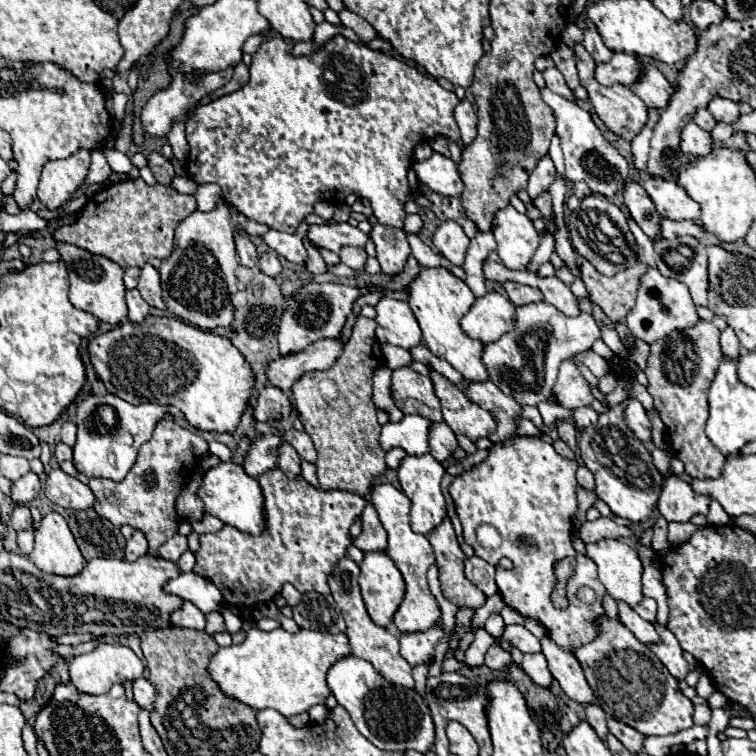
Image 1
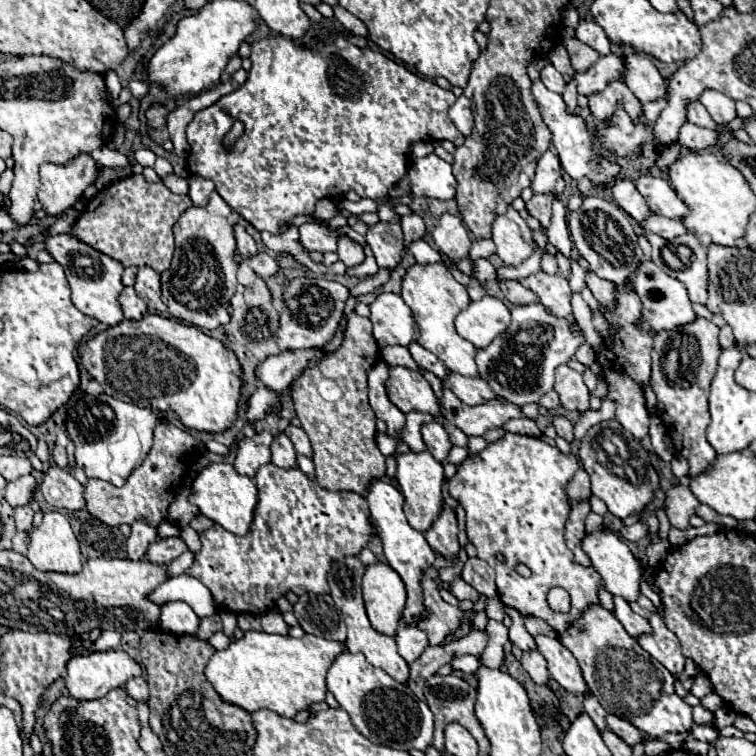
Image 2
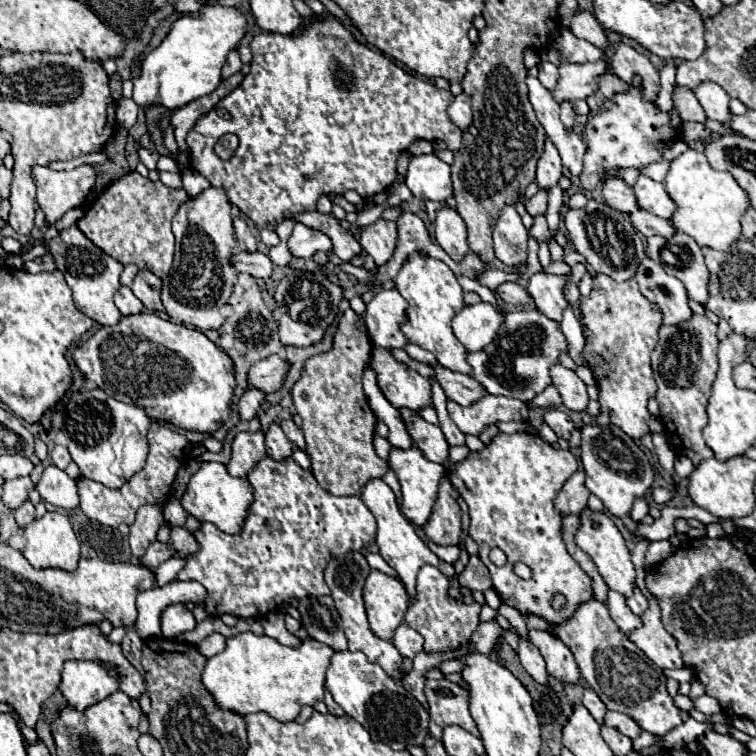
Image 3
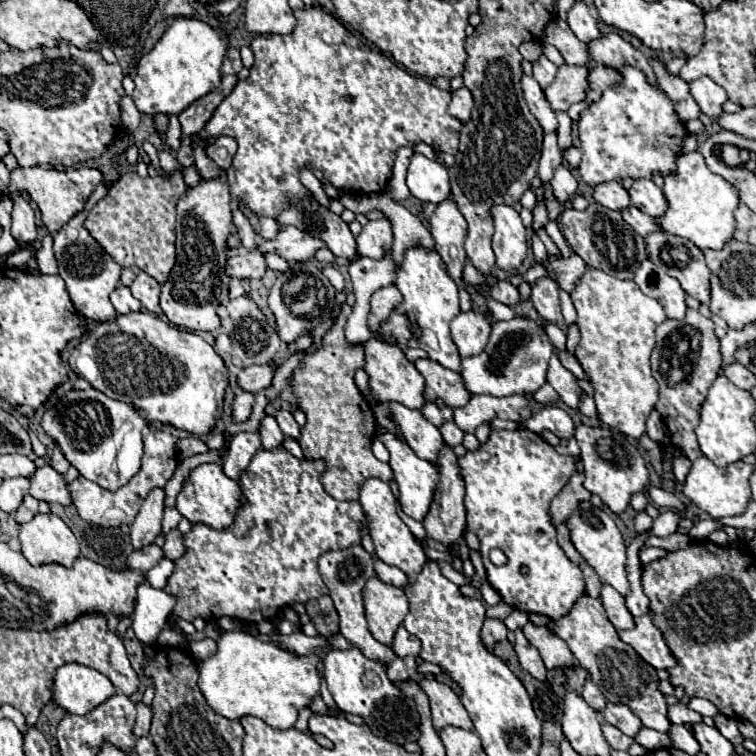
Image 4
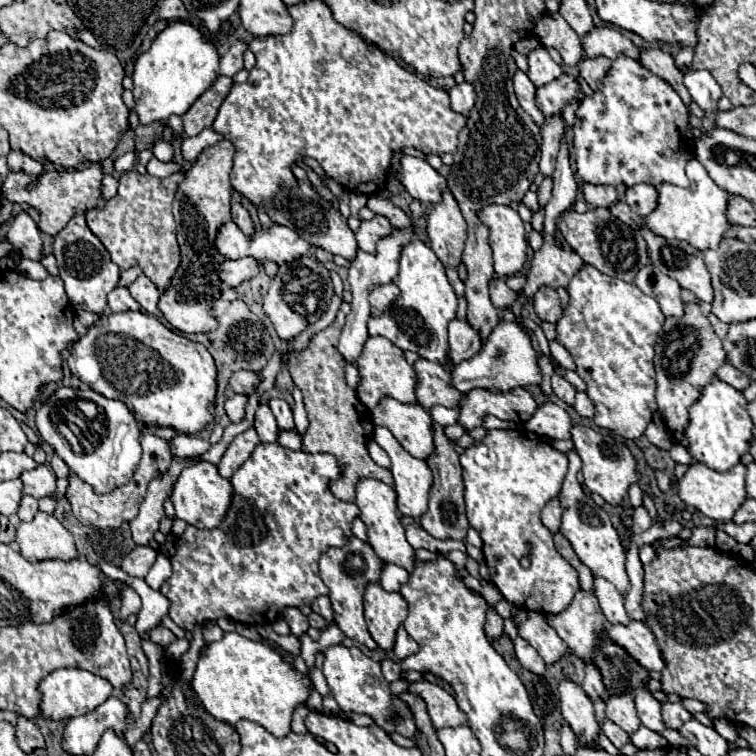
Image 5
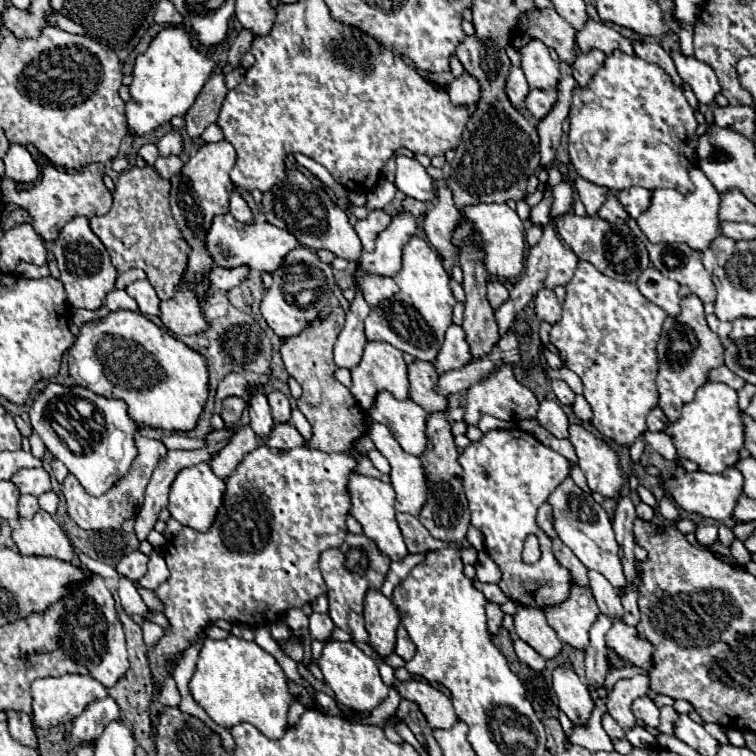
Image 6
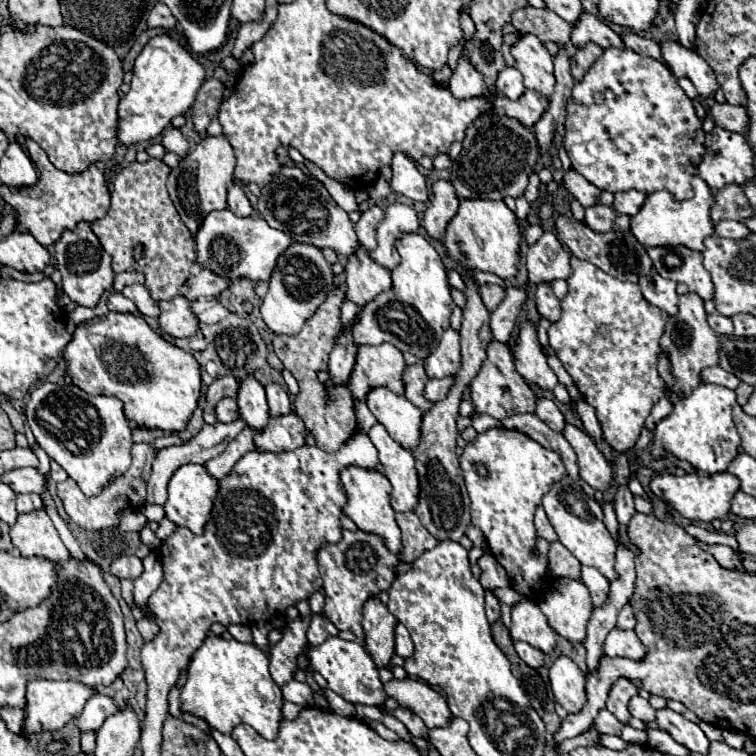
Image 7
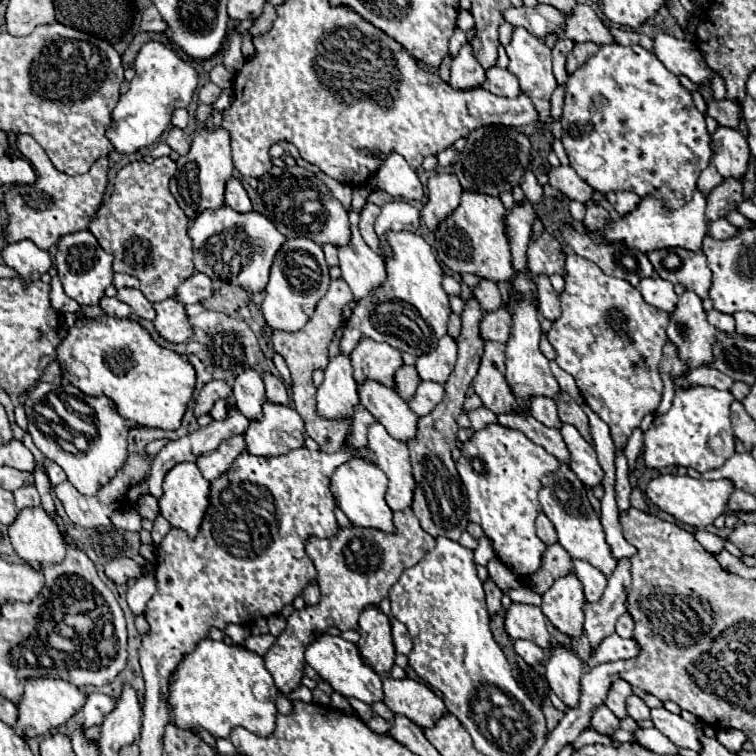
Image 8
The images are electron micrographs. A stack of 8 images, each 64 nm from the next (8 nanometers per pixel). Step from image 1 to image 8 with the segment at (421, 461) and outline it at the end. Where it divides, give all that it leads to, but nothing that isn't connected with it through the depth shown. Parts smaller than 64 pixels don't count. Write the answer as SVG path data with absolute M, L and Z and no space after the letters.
M372 424L368 430L368 446L374 452L376 466L388 476L390 486L386 492L388 506L396 510L404 510L412 504L414 496L414 476L412 462L408 454L408 446L400 440L394 440L382 424Z

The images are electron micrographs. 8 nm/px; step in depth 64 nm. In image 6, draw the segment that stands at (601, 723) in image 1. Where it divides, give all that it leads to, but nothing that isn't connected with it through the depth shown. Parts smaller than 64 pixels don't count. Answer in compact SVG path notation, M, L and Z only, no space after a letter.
M598 616L596 624L590 628L590 646L586 650L586 686L602 686L604 678L610 670L606 656L608 656L608 646L604 642L606 632L616 620L610 620L610 616Z

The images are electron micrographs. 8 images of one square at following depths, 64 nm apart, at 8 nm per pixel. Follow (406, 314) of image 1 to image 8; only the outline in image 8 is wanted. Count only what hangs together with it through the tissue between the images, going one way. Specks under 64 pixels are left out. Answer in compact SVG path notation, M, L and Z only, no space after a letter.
M360 211L350 212L352 240L346 248L338 248L342 278L348 282L354 300L362 300L386 282L384 260L368 248L358 232Z

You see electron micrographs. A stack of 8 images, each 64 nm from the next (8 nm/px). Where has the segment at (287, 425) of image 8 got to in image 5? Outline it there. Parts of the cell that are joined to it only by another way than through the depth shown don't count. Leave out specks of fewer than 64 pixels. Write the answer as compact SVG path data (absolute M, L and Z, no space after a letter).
M280 432L278 436L278 444L284 448L292 448L292 450L300 450L300 434L298 432Z

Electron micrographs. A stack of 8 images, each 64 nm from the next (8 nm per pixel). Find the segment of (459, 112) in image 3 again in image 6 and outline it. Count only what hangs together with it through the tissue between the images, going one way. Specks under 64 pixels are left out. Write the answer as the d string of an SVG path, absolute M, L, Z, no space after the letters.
M464 72L460 78L456 78L450 84L448 94L450 94L450 100L454 106L470 106L470 104L478 102L480 88L478 88L478 82L472 76L466 76L466 72Z

